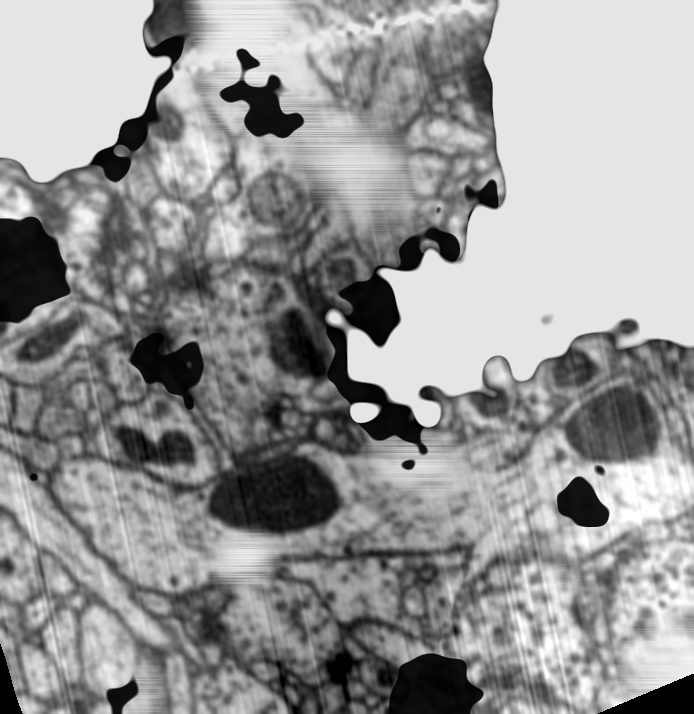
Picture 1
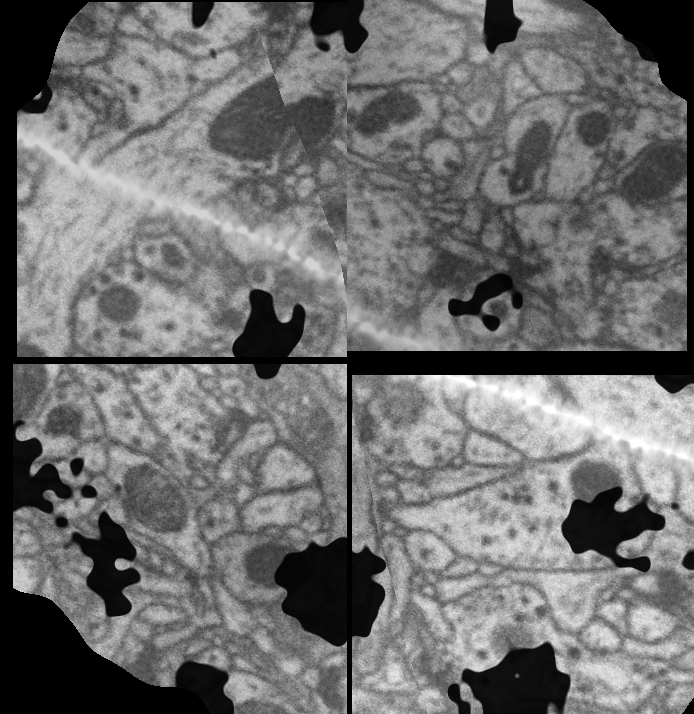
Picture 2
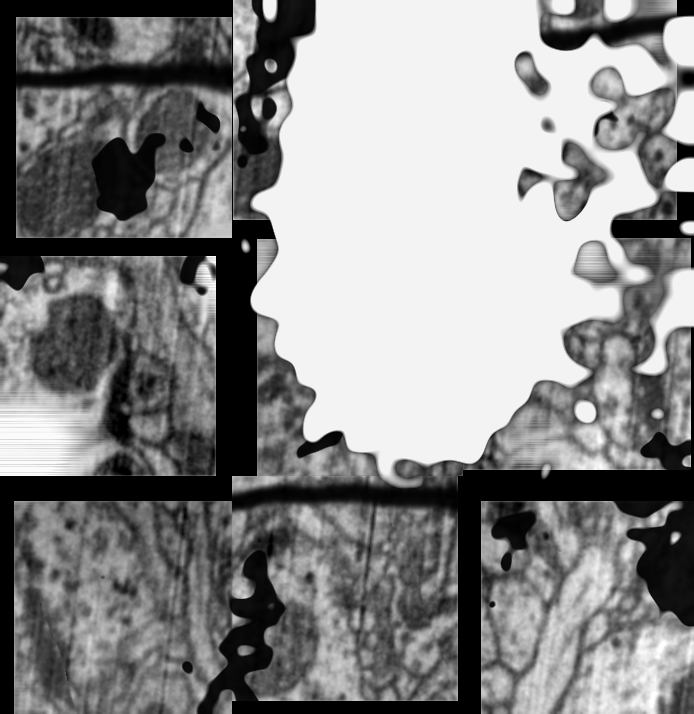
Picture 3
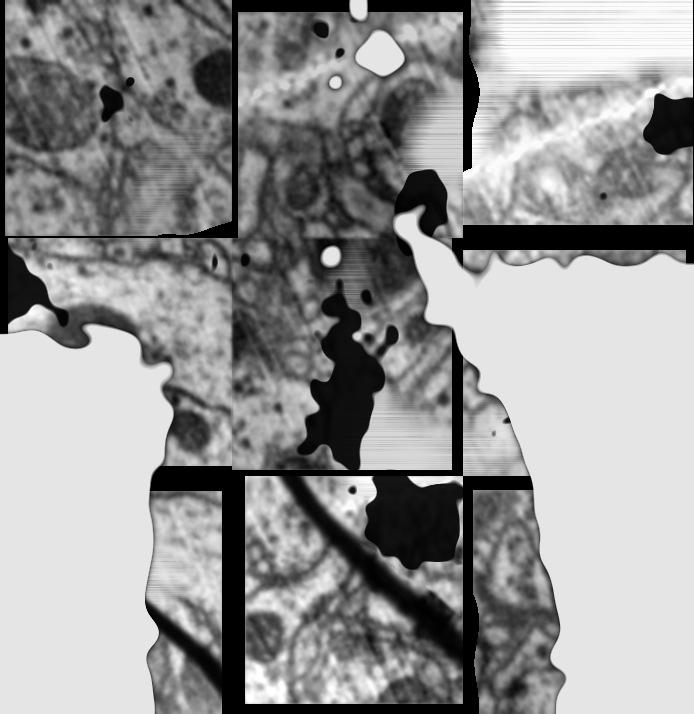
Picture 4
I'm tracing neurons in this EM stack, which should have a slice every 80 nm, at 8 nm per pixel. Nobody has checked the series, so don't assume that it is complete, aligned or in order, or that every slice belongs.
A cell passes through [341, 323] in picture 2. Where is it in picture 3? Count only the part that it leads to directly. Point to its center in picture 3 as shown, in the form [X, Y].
[156, 429]

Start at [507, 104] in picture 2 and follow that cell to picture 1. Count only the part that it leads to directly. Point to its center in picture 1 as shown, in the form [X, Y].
[29, 399]

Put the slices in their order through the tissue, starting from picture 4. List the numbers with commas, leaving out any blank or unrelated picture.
4, 3, 1, 2

